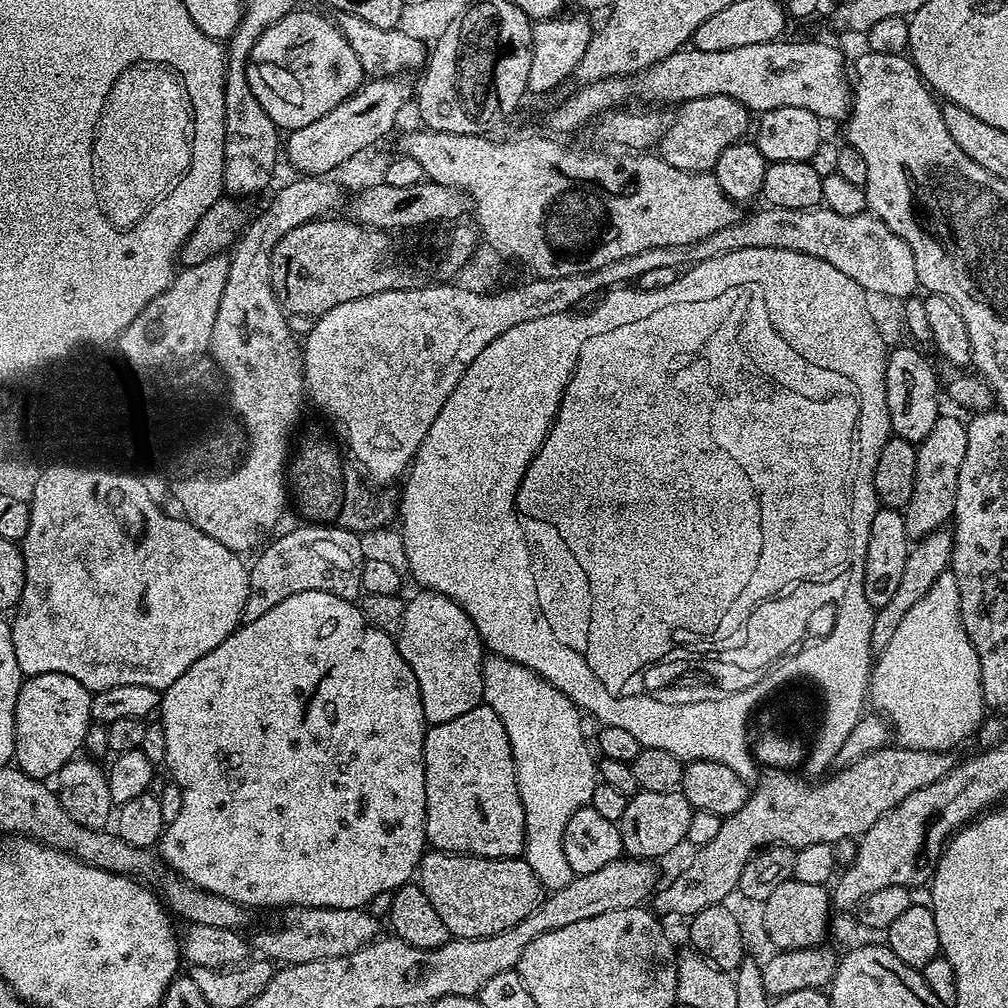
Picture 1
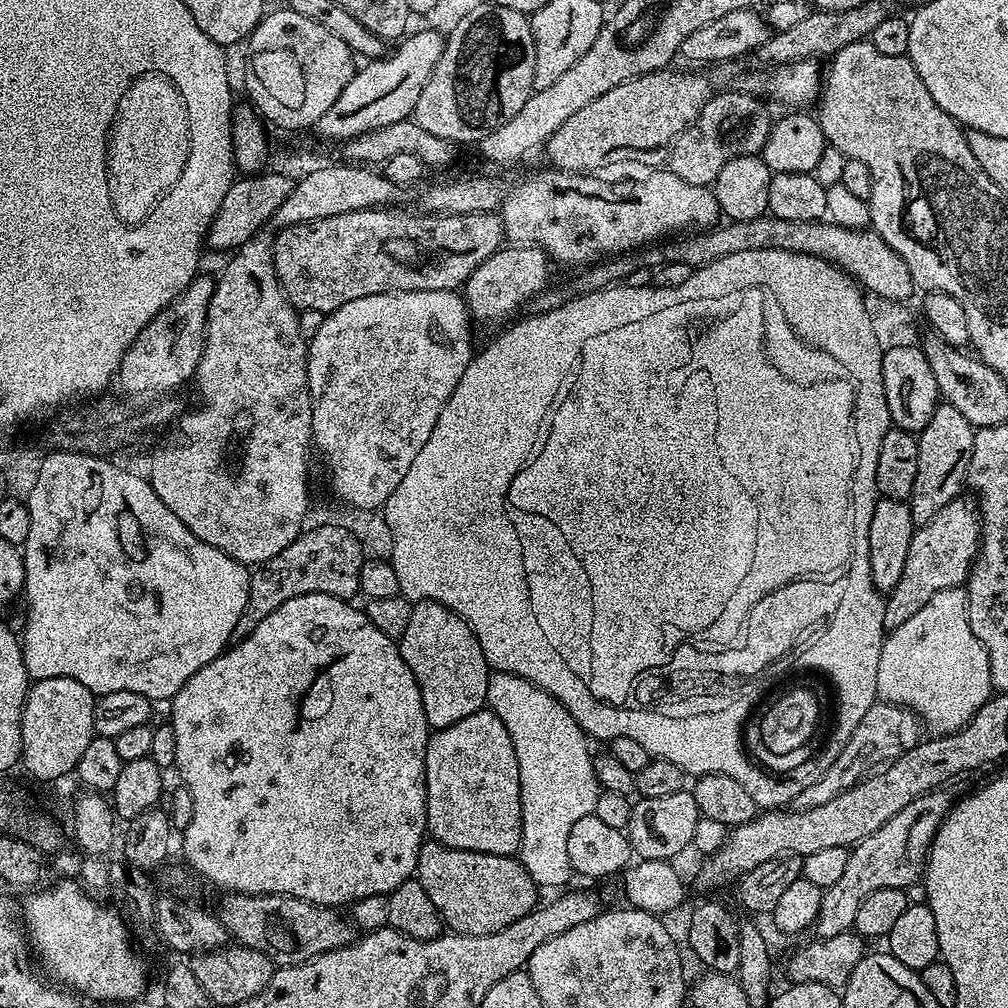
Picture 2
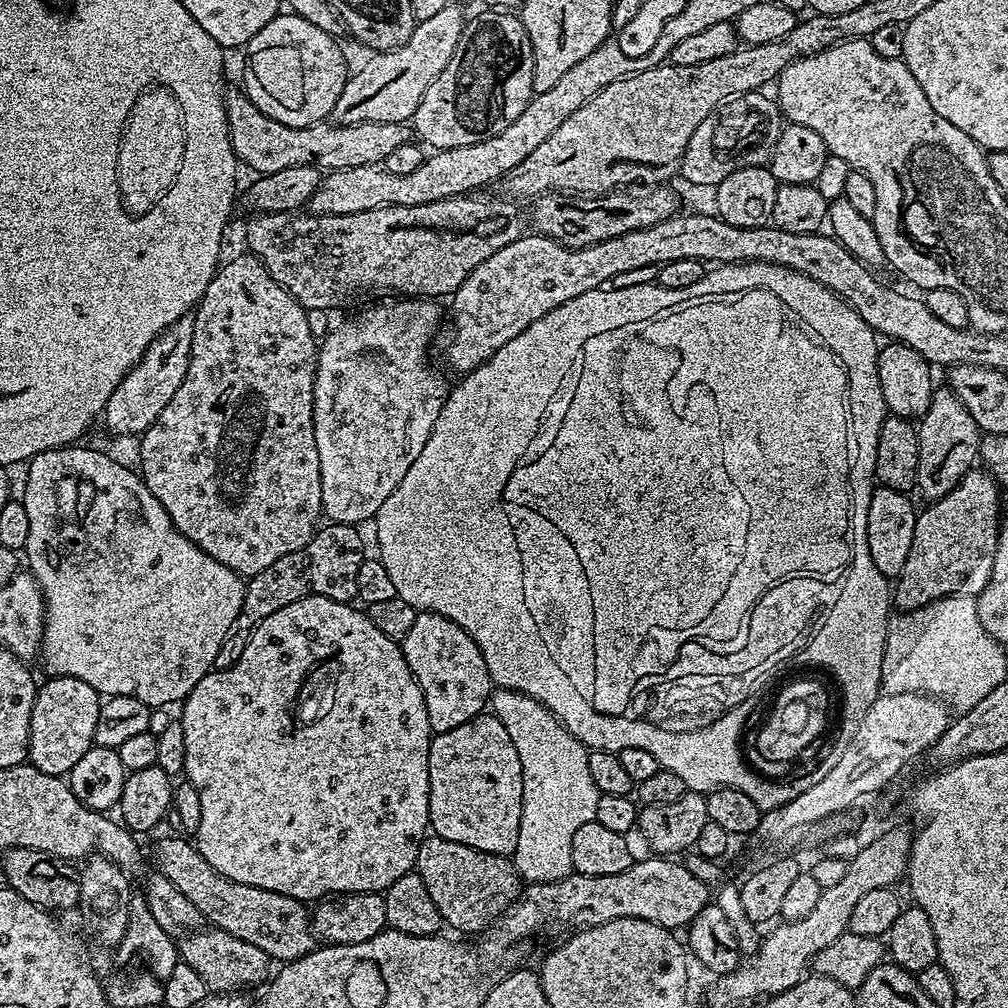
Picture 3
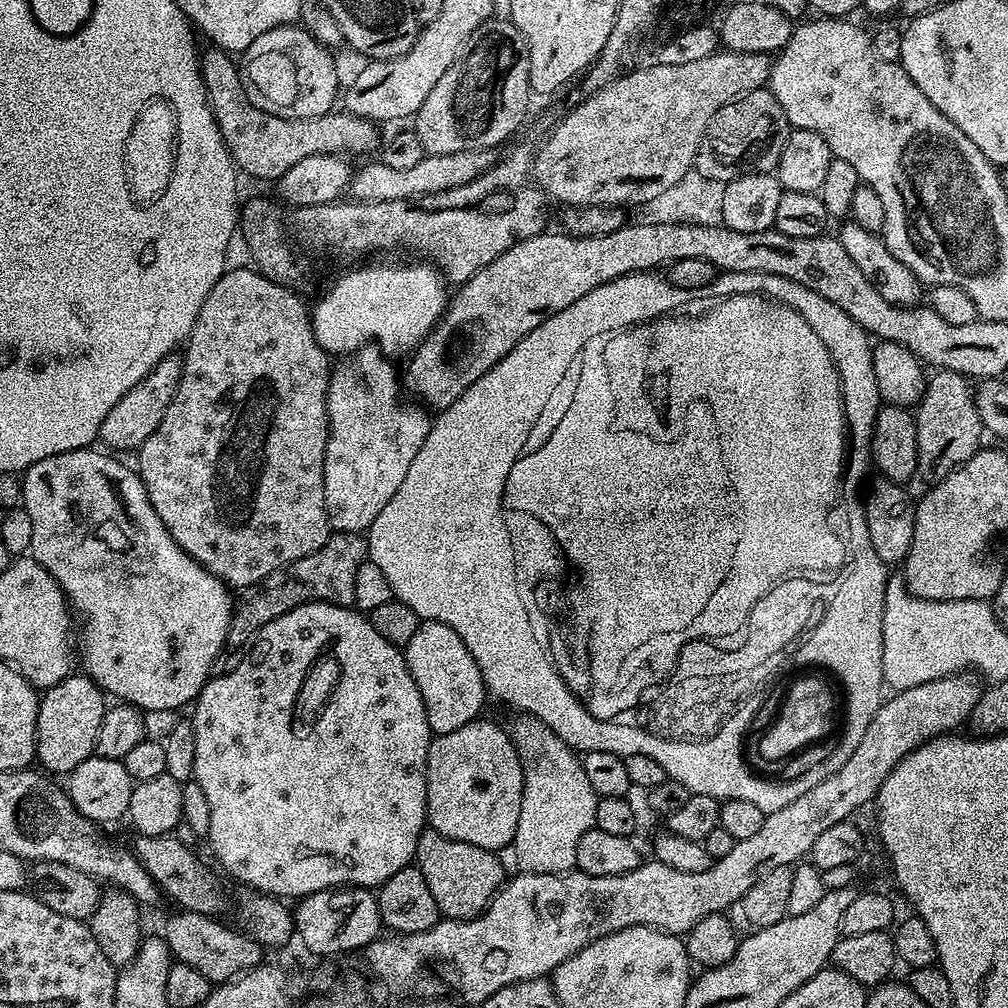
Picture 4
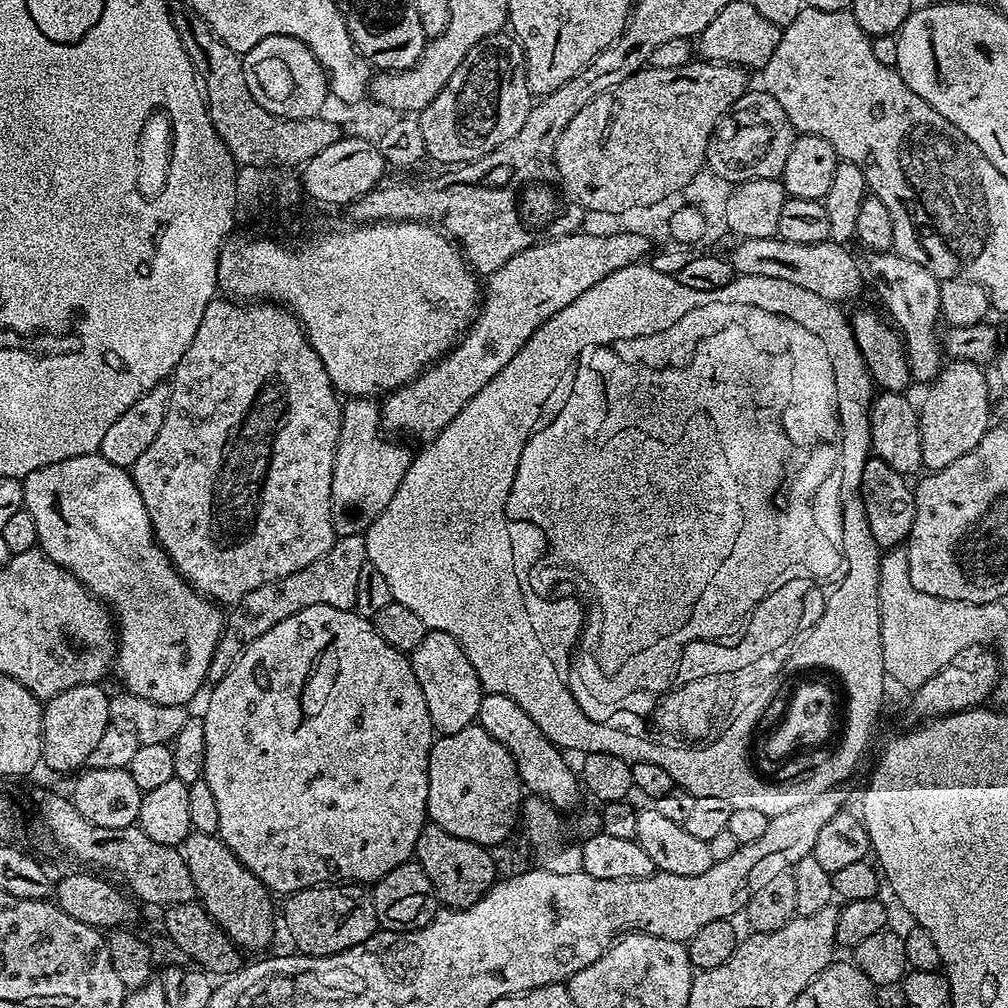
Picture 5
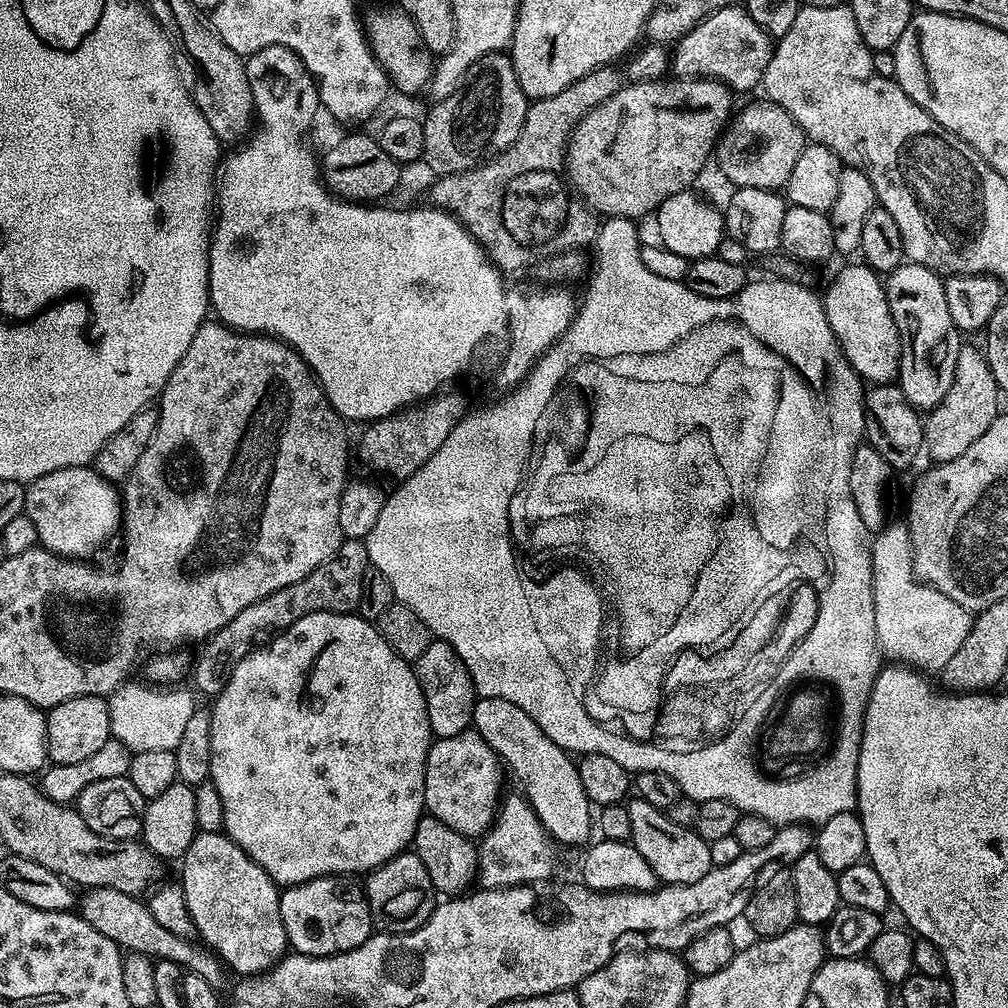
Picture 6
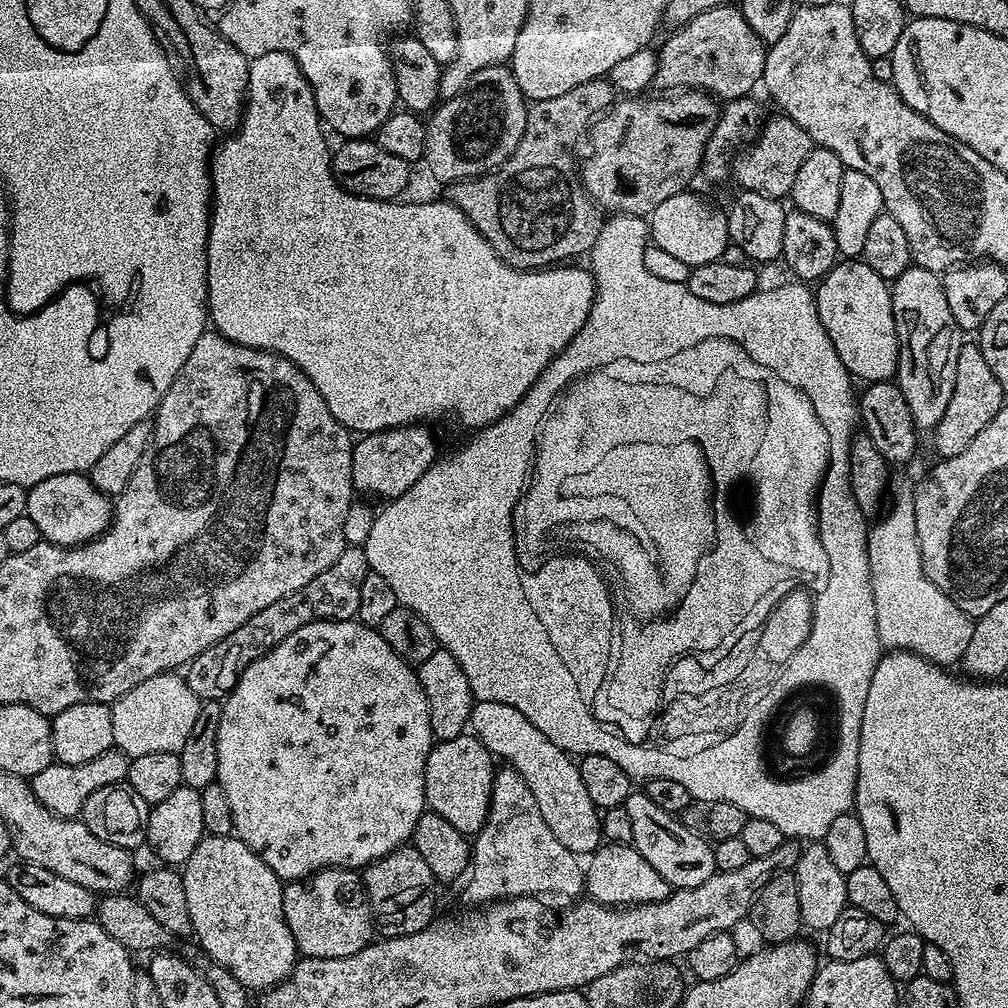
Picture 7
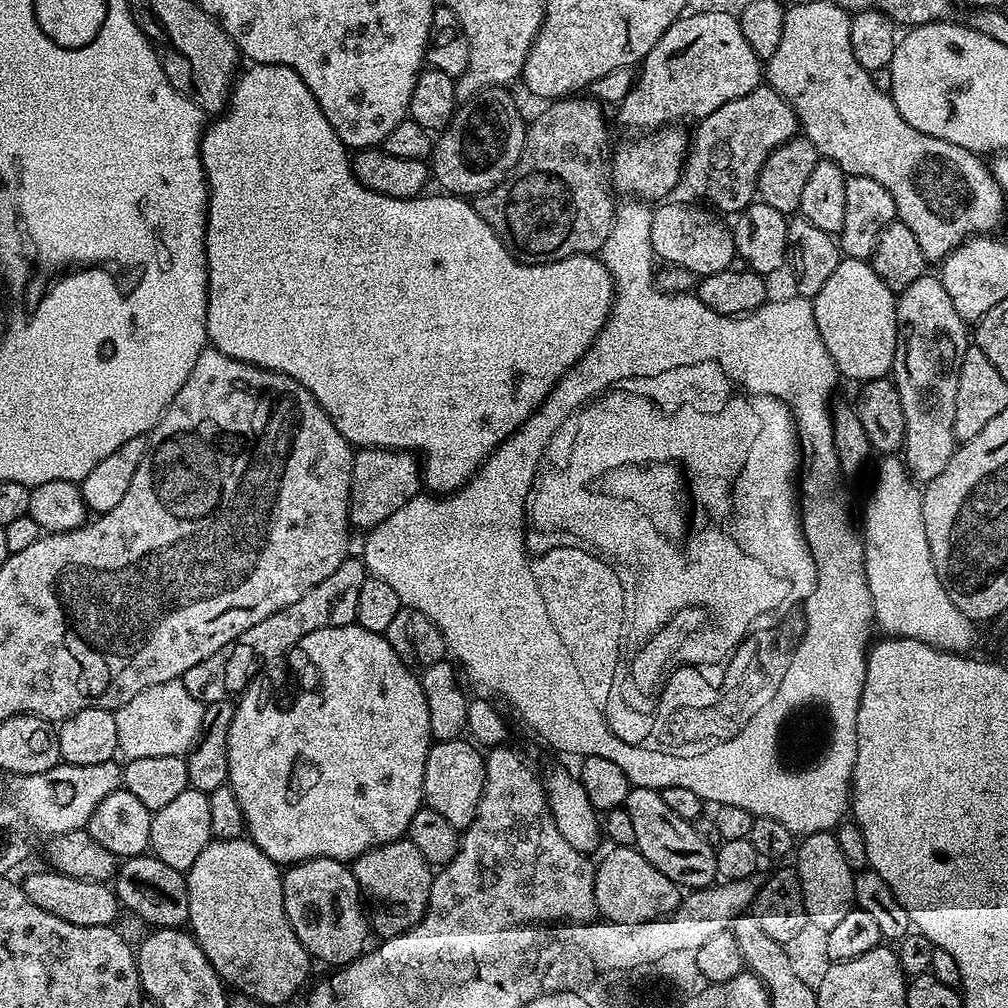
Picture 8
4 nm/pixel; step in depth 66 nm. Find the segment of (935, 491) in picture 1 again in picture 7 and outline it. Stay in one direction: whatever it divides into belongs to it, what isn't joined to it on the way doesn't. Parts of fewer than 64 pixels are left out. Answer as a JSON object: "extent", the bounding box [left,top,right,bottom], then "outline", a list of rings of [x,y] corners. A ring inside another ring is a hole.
{"extent":[934,342,1006,458],"outline":[[[965,342],[958,350],[958,374],[954,382],[954,394],[950,394],[950,403],[946,406],[946,414],[936,424],[934,435],[936,435],[937,457],[943,458],[962,454],[974,438],[978,438],[981,430],[986,430],[990,418],[998,414],[1000,408],[1005,407],[1006,393],[994,378],[994,370],[986,363],[979,343]]]}

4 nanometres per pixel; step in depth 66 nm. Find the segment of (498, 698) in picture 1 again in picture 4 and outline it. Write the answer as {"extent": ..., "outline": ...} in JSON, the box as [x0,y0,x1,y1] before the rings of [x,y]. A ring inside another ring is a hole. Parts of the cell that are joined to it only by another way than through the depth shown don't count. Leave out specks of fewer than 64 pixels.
{"extent":[510,714,598,876],"outline":[[[527,714],[517,715],[517,720],[510,727],[510,735],[512,741],[516,743],[516,749],[520,755],[520,761],[524,764],[524,789],[522,790],[522,814],[518,814],[518,830],[516,831],[516,839],[514,841],[514,849],[516,848],[516,860],[520,863],[518,866],[520,872],[529,872],[530,874],[554,874],[560,876],[563,872],[570,872],[576,868],[576,859],[578,858],[578,842],[582,842],[582,834],[586,834],[590,829],[596,826],[594,818],[594,810],[596,809],[596,801],[598,799],[594,786],[590,786],[590,781],[586,778],[586,770],[584,769],[581,757],[577,755],[573,749],[568,747],[568,743],[562,739],[554,730],[550,730],[550,726],[546,726],[537,716],[529,716]]]}

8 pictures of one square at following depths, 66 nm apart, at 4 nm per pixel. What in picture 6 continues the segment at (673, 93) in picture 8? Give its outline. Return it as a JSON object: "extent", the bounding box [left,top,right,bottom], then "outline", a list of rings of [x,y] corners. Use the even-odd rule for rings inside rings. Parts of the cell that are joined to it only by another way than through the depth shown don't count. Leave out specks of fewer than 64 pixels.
{"extent":[670,7,774,93],"outline":[[[747,7],[723,8],[707,16],[675,45],[670,68],[680,78],[715,78],[737,93],[759,85],[774,51],[773,37],[750,18]]]}

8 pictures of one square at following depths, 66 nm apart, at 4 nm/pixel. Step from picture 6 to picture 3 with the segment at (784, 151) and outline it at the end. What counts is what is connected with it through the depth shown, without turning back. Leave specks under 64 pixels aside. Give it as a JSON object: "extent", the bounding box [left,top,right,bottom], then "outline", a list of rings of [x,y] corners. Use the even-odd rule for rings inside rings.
{"extent":[678,91,782,186],"outline":[[[763,91],[743,92],[740,96],[734,96],[731,100],[725,100],[718,105],[710,115],[702,118],[698,130],[690,134],[690,142],[686,142],[684,153],[680,156],[678,171],[683,179],[690,183],[698,183],[701,186],[718,185],[726,174],[732,174],[734,170],[746,166],[764,166],[771,161],[774,146],[778,146],[780,129],[782,127],[782,109],[771,95],[763,96]]]}

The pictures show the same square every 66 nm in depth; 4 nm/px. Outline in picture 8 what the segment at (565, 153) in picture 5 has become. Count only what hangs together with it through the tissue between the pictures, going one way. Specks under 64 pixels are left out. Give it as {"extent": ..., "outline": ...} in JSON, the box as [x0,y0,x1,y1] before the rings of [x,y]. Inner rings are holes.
{"extent":[610,126,690,202],"outline":[[[665,126],[653,131],[640,138],[637,144],[622,145],[610,156],[610,184],[619,195],[621,192],[621,197],[660,202],[672,196],[676,183],[679,185],[684,175],[684,157],[690,143],[689,133],[679,132],[676,128],[679,127]]]}

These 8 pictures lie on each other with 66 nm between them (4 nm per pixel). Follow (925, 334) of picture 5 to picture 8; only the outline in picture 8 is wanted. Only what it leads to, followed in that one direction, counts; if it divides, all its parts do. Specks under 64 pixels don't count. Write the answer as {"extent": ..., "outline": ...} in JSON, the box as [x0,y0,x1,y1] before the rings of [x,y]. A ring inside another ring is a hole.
{"extent":[890,275,969,482],"outline":[[[939,275],[919,276],[909,288],[896,296],[896,357],[890,379],[902,398],[902,414],[906,414],[902,459],[916,482],[927,482],[942,474],[942,470],[946,470],[946,462],[950,462],[952,453],[958,447],[954,434],[954,406],[958,402],[958,374],[969,346],[969,325],[958,318],[958,310],[954,310],[950,303],[950,294],[946,294],[946,286],[942,286]]]}

